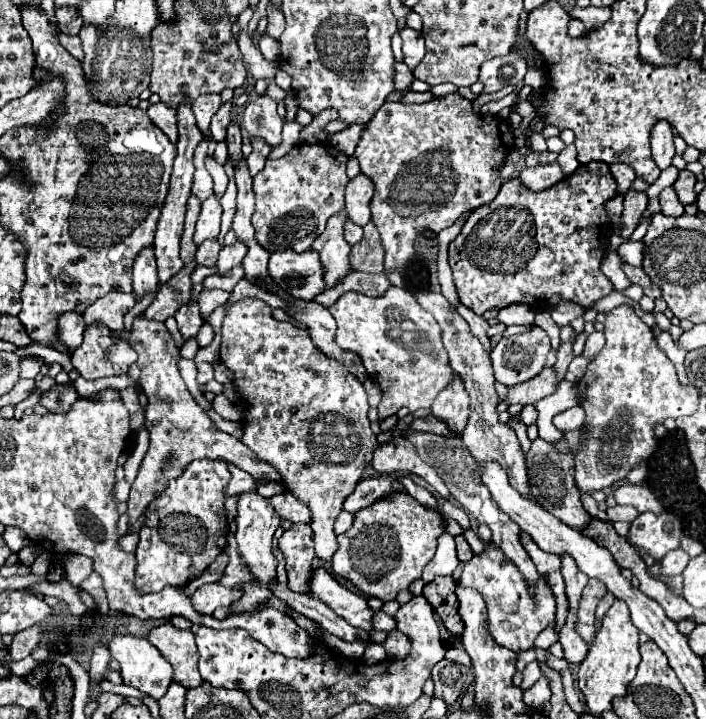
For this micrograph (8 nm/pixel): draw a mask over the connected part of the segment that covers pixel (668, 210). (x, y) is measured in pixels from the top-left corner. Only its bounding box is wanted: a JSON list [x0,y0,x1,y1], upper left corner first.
[659,186,685,216]

